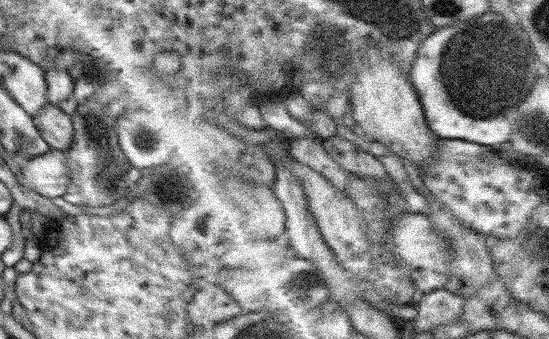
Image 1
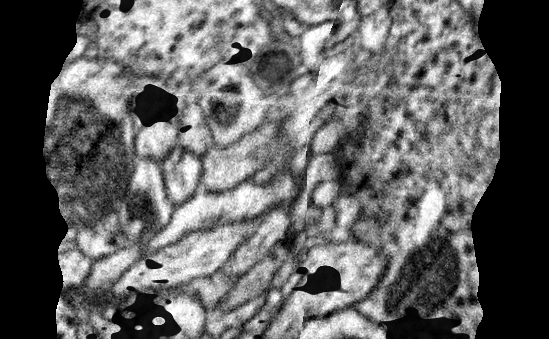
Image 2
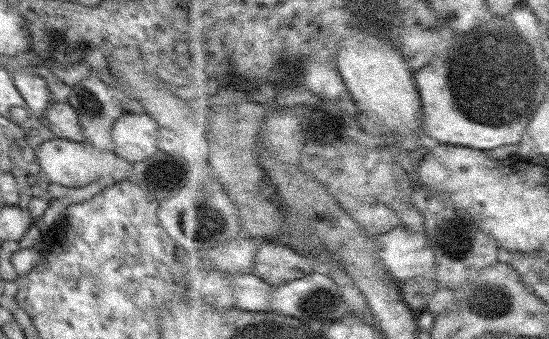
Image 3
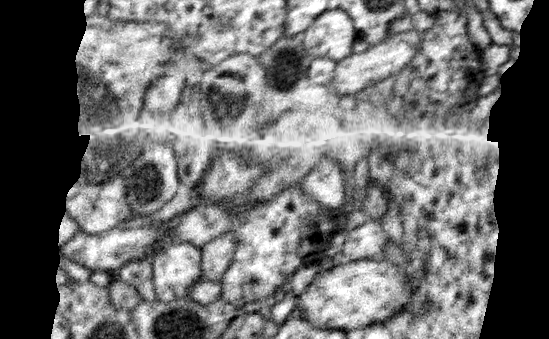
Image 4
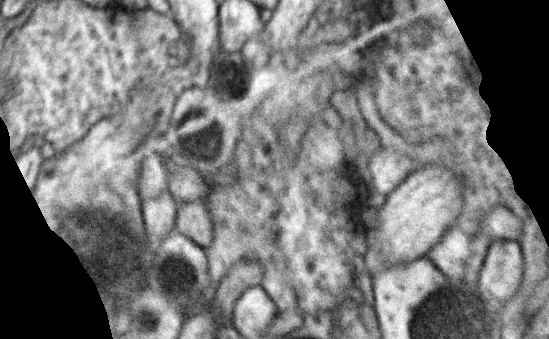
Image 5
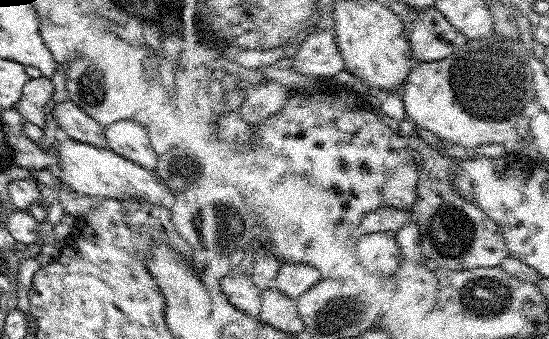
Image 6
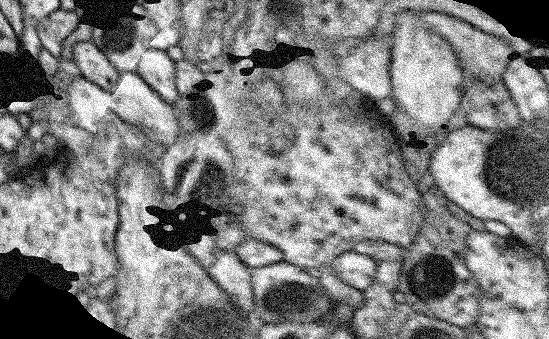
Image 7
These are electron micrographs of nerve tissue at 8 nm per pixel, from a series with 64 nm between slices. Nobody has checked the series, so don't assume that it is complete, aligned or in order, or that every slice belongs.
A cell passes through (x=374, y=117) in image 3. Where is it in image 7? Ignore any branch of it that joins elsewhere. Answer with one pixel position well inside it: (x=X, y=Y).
(x=430, y=82)

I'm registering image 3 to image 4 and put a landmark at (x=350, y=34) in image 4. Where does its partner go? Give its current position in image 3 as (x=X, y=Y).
(x=127, y=120)

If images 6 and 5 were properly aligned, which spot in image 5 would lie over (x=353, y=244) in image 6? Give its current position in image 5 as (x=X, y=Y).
(x=249, y=282)

